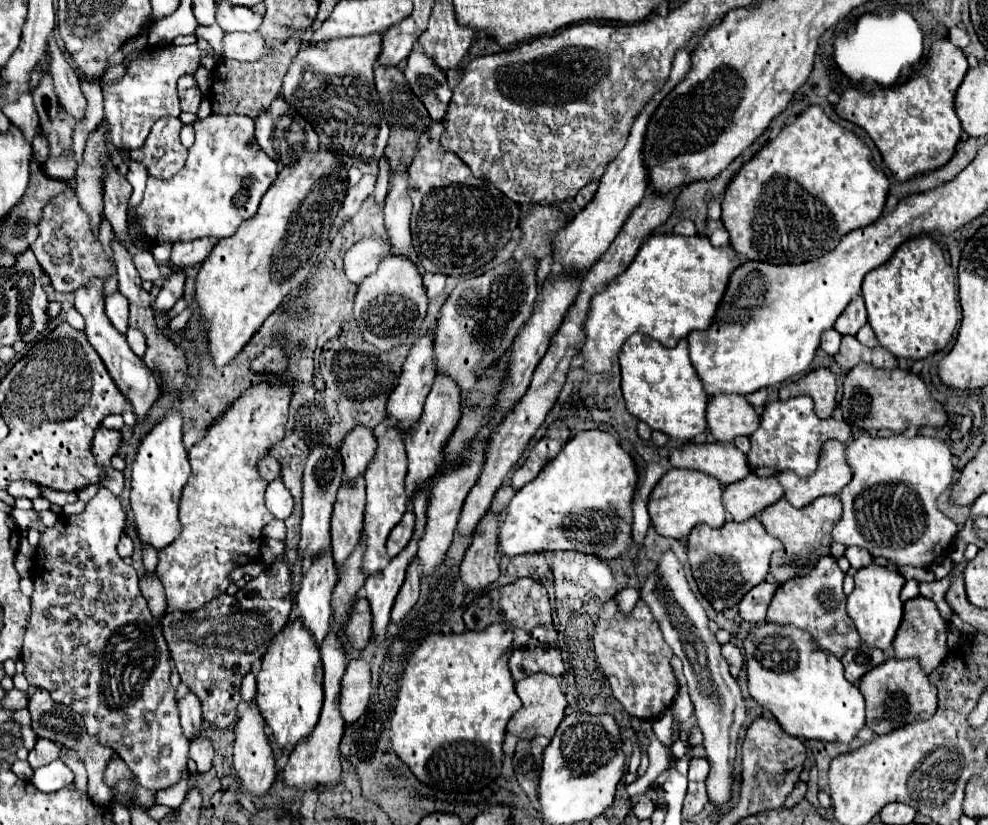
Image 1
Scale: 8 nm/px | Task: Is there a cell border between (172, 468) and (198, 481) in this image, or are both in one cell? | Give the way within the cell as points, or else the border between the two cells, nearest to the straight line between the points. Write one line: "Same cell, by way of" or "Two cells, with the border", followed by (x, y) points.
Two cells, with the border (159, 551), (173, 542), (181, 531), (178, 507), (183, 488), (191, 475), (188, 451)

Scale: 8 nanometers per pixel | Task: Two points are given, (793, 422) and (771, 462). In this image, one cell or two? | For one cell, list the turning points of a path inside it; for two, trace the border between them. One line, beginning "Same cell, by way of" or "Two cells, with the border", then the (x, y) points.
Same cell, by way of (783, 434), (777, 445), (773, 457)

